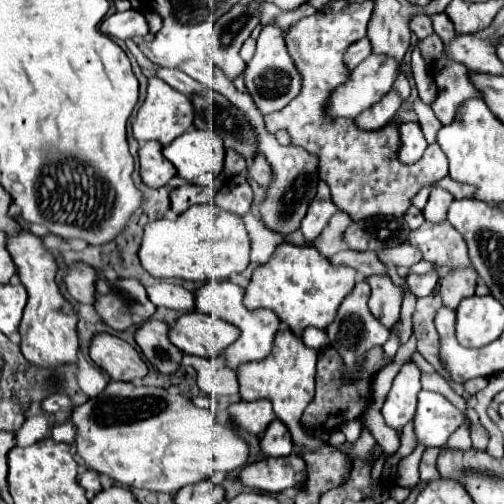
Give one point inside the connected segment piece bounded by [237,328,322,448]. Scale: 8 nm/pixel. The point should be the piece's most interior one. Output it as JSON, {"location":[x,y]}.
{"location":[287,377]}

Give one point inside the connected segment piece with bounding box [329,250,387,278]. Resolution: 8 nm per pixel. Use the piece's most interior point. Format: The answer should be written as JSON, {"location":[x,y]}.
{"location":[367,262]}

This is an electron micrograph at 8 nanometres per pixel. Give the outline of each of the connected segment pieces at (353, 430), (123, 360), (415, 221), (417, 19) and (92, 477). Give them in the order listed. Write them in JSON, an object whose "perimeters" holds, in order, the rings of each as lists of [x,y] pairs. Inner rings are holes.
{"perimeters":[[[[359,419],[345,421],[340,430],[345,434],[346,442],[355,442],[359,438],[362,425]]],[[[97,332],[93,336],[89,356],[99,368],[103,368],[111,376],[111,380],[131,382],[147,374],[147,366],[137,350],[125,340],[107,332]]],[[[411,206],[404,215],[404,220],[407,222],[411,231],[419,228],[424,222],[423,214],[415,206]]],[[[417,14],[417,16],[413,16],[411,22],[409,22],[409,28],[413,30],[413,33],[415,33],[419,41],[423,40],[425,36],[433,34],[431,20],[429,20],[425,14]]],[[[85,470],[79,474],[79,484],[89,492],[89,494],[97,494],[101,490],[101,482],[99,482],[99,474],[93,470]]]]}

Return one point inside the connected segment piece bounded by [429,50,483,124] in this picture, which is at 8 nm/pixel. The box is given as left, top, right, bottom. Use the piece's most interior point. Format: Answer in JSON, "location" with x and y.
{"location":[453,80]}

